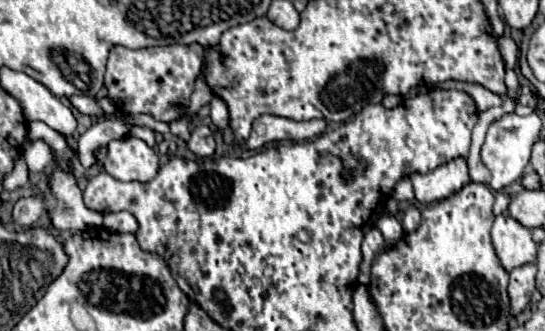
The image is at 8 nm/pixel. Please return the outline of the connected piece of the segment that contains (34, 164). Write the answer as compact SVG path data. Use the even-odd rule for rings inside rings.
M44 140L32 142L32 146L28 150L24 150L22 156L24 156L30 172L42 172L54 160L52 150L50 150L50 146Z

